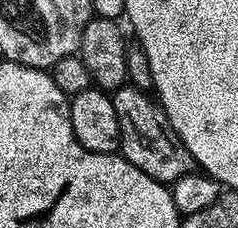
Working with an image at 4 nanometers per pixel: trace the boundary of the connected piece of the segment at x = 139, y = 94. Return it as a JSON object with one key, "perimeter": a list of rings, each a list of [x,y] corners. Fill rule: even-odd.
{"perimeter":[[[122,87],[112,94],[112,99],[115,103],[115,115],[119,115],[120,156],[139,167],[143,175],[151,175],[151,179],[162,183],[178,181],[194,172],[195,162],[191,151],[187,151],[187,147],[171,127],[164,109],[146,90]]]}

